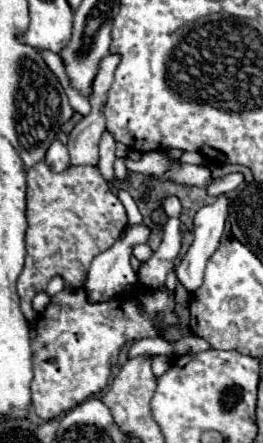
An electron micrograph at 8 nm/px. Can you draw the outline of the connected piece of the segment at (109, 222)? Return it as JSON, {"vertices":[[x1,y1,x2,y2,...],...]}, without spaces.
{"vertices":[[40,161,30,167,26,181,26,263,18,277,18,295,22,313,30,327,34,327,36,311,32,309,32,297,38,291,46,291,54,275,60,275,70,287,80,287,92,259,122,235,128,219,124,205,110,191,98,167,68,167,62,173,54,173]]}

